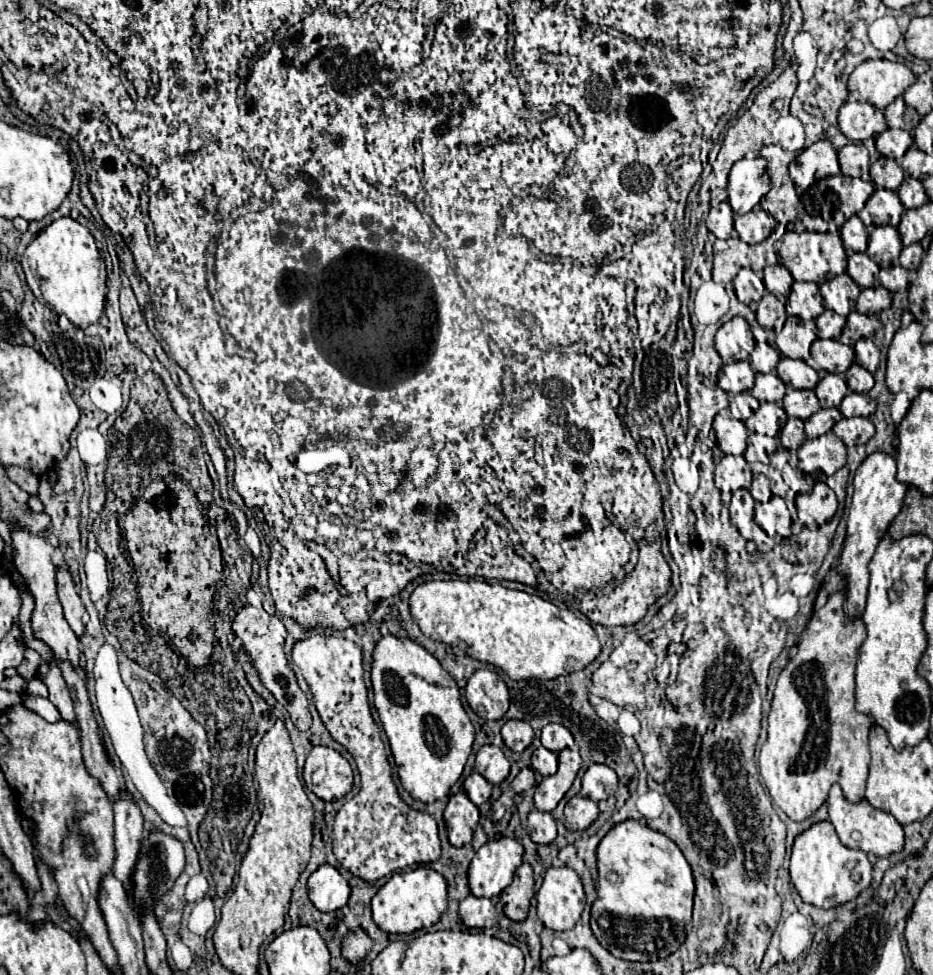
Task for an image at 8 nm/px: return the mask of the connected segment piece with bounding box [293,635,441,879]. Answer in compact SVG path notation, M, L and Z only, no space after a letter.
M311 635L295 643L293 661L301 667L303 677L311 687L315 707L327 731L355 757L361 773L361 789L357 797L337 811L333 823L333 853L341 867L359 879L381 879L403 867L437 861L441 855L441 843L435 819L429 813L405 805L391 779L381 733L367 701L361 649L343 637Z

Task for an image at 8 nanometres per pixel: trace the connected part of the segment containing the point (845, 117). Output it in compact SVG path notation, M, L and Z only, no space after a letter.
M859 101L843 103L837 121L841 133L851 141L865 141L869 137L877 137L887 129L883 113L873 105Z

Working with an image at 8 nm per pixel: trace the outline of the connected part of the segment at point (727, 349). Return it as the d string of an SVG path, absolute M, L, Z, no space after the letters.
M733 317L731 321L723 323L715 335L715 349L721 355L723 363L745 361L753 351L753 335L749 323L741 317Z

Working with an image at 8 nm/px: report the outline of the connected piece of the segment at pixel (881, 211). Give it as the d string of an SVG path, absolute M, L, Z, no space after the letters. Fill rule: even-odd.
M875 189L865 207L858 213L865 226L891 225L897 227L905 207L899 201L899 195L889 189Z

